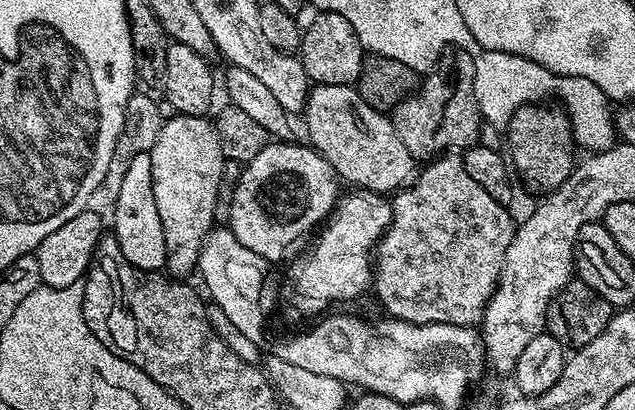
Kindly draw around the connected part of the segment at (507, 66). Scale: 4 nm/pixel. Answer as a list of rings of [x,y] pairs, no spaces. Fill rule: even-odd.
[[[492,49],[485,50],[486,69],[490,74],[481,78],[480,84],[475,88],[476,103],[482,113],[483,122],[487,126],[499,125],[505,127],[510,124],[512,115],[520,111],[520,107],[531,103],[542,103],[547,100],[549,93],[555,93],[559,97],[561,108],[570,116],[570,126],[574,132],[574,140],[582,145],[591,154],[603,153],[616,143],[616,130],[614,128],[614,113],[611,102],[592,83],[592,79],[583,77],[560,77],[558,74],[548,71],[540,63],[524,59],[520,55],[501,53]]]

